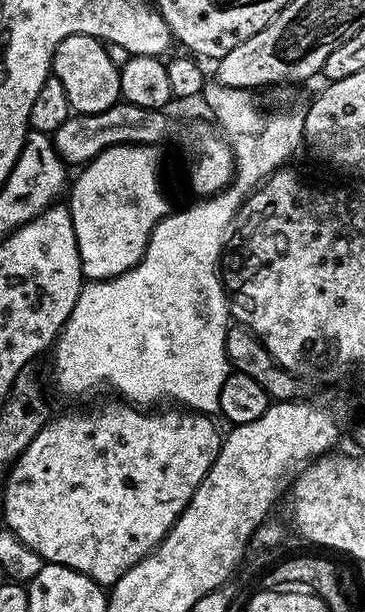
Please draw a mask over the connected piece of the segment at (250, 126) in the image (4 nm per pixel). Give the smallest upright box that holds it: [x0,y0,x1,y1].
[52,81,305,417]

